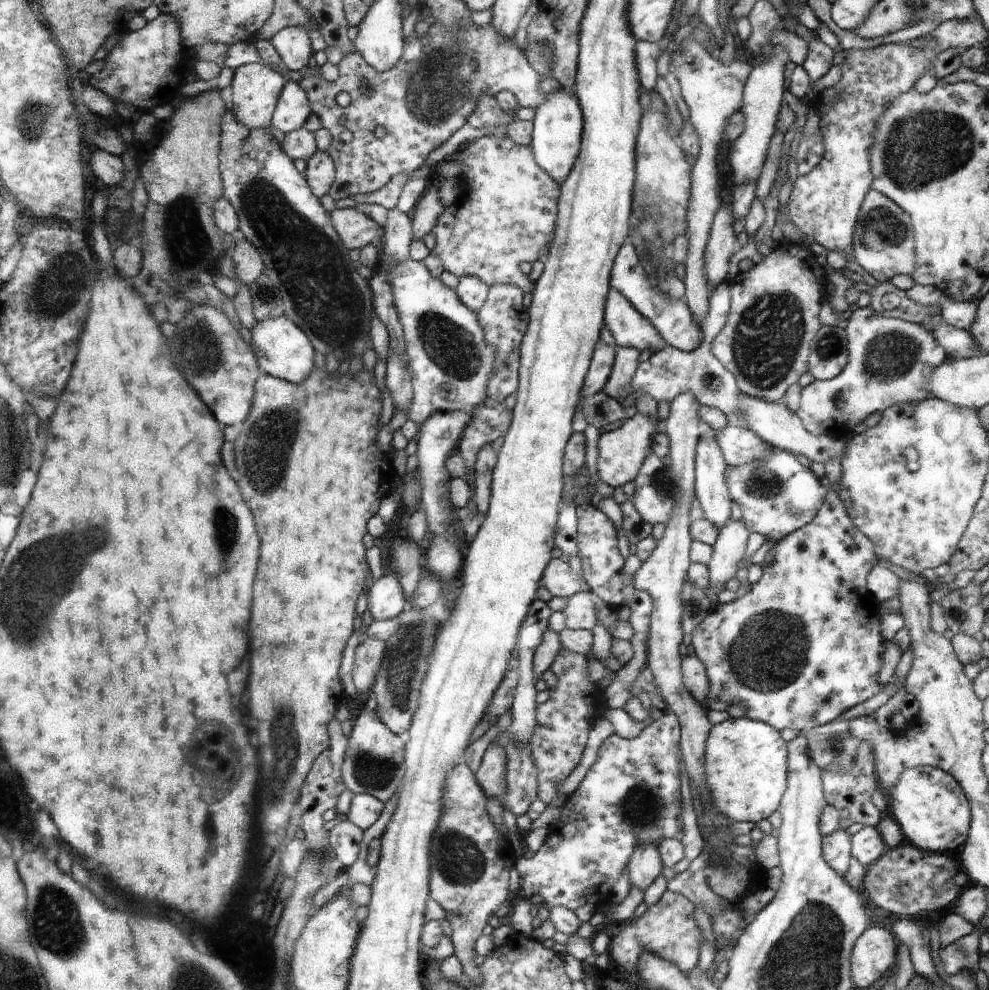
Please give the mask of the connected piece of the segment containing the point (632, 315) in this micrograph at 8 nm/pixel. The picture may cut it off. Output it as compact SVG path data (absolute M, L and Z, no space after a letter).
M610 287L605 307L605 324L616 345L635 348L638 352L660 352L666 348L666 340L654 328L653 323L637 311L622 296L622 292Z

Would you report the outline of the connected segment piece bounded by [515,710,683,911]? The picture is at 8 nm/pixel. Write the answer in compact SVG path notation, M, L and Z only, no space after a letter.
M670 710L644 727L636 738L624 739L617 734L606 738L582 784L568 796L556 822L548 826L544 844L532 858L518 859L518 868L515 868L520 880L518 895L529 899L538 894L548 908L563 906L574 911L583 904L592 904L596 909L606 907L613 900L614 884L628 867L638 844L652 842L659 847L666 838L681 837L680 758L676 754L680 740L681 721Z

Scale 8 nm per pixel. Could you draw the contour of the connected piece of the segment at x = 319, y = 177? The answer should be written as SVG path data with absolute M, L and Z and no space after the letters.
M317 150L307 160L306 180L309 180L310 188L320 199L327 194L335 178L335 164L332 157L324 151Z

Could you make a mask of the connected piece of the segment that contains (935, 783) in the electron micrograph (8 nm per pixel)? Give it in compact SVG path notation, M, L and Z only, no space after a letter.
M918 765L914 768L906 768L905 771L901 771L901 779L889 795L891 813L900 825L906 842L921 848L924 852L958 855L958 846L962 846L966 836L969 836L968 828L971 827L970 820L973 820L973 812L970 812L971 801L955 776L950 776L950 773L931 766Z

